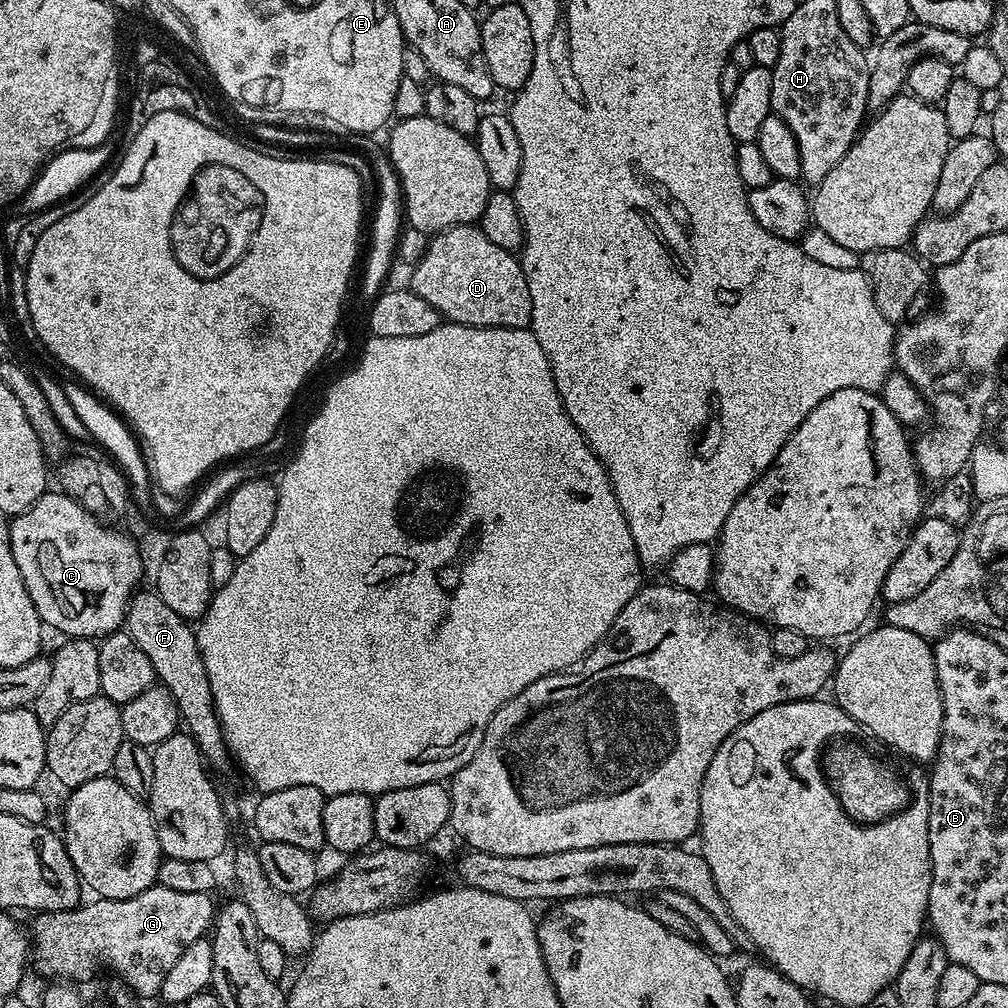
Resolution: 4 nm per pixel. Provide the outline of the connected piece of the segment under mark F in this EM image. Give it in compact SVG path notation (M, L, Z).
M140 590L128 602L126 631L138 642L142 654L150 658L156 671L156 680L174 698L176 709L189 736L194 738L201 756L213 769L230 764L230 753L224 744L224 731L220 729L220 719L212 701L210 682L206 678L206 666L198 650L198 642L193 625L183 620L154 590Z

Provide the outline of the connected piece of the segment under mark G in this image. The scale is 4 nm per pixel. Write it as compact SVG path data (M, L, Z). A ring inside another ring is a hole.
M157 883L151 888L142 890L142 894L134 894L134 898L122 898L121 900L102 900L93 899L93 904L87 902L81 903L79 906L69 910L69 912L42 912L35 917L36 920L30 927L30 960L34 965L35 971L44 978L59 978L64 982L77 982L76 980L84 980L96 967L99 966L100 960L112 972L117 972L119 979L127 984L137 997L144 996L159 997L162 982L166 982L166 974L170 974L170 969L174 967L174 962L178 962L178 958L182 958L182 950L186 950L186 946L190 946L196 940L205 939L206 933L211 929L214 923L214 903L213 897L209 893L187 893L185 891L167 889L166 886Z

